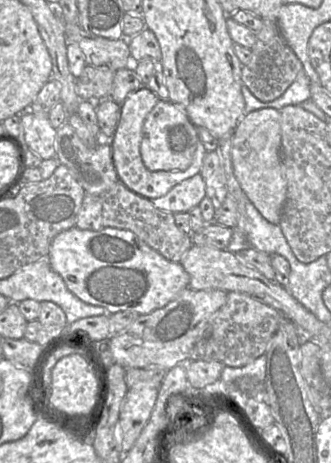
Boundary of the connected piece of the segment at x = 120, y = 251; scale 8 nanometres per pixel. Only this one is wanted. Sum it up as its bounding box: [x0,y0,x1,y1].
[48,227,190,314]

